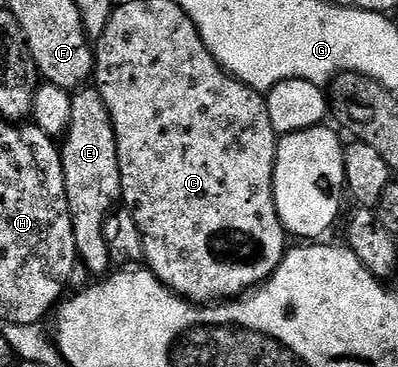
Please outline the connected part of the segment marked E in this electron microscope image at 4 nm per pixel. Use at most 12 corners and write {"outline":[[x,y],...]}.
{"outline":[[95,88],[72,94],[60,159],[76,257],[112,261],[121,201],[114,124]]}

